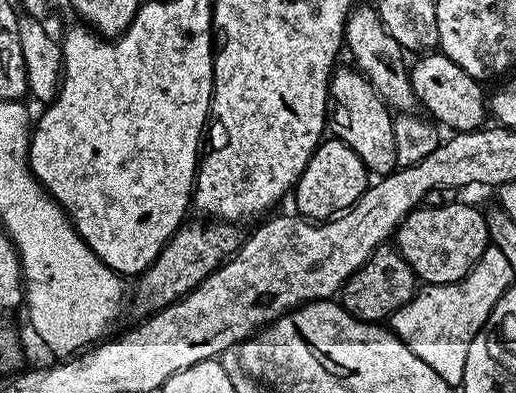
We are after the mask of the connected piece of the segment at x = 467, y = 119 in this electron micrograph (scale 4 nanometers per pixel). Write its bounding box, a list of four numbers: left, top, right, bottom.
[409,51,489,133]

